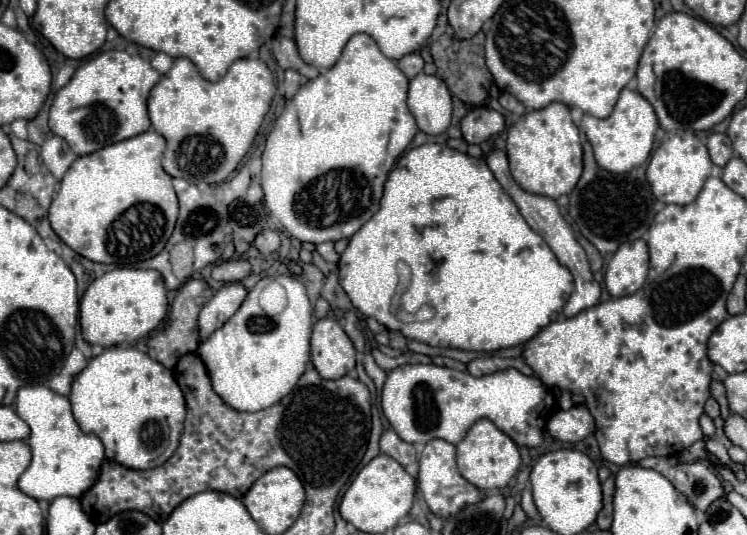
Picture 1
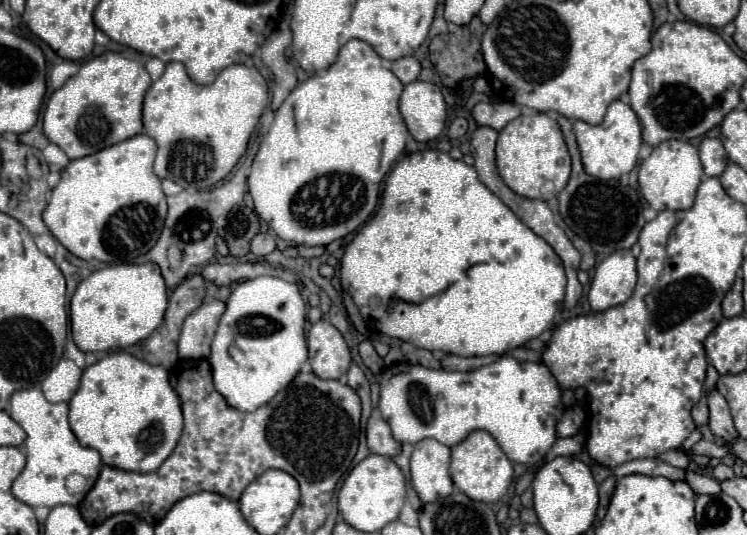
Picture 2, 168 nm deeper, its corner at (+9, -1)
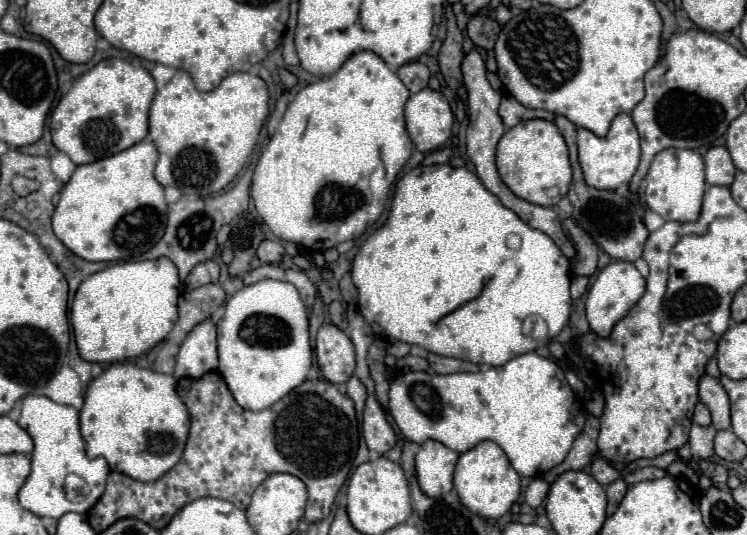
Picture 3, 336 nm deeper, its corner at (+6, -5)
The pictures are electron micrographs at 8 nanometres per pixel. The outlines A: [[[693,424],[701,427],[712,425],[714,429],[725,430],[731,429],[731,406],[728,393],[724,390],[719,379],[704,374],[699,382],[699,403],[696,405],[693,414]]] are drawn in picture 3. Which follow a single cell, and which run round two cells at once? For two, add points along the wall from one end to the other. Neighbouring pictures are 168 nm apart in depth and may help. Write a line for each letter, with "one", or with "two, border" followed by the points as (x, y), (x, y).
A: two, border (699, 402), (709, 410), (711, 424)

